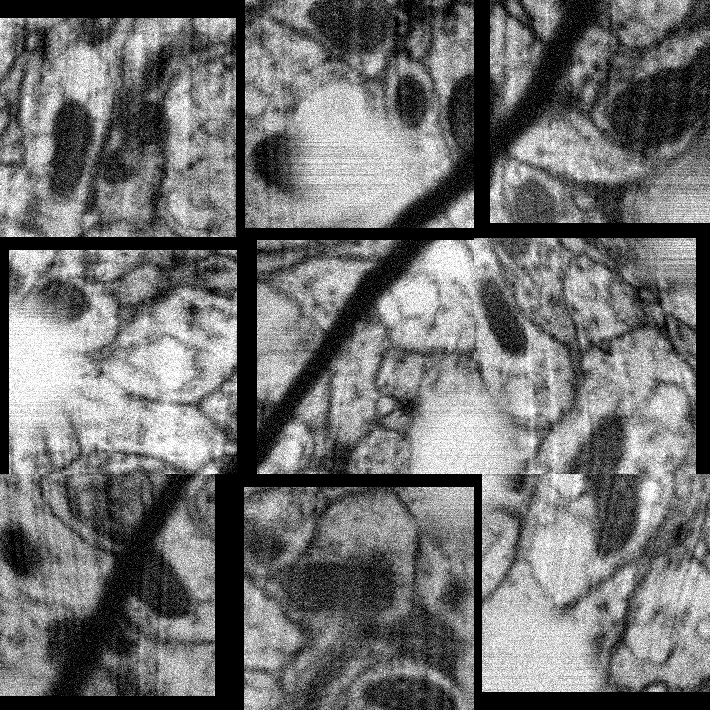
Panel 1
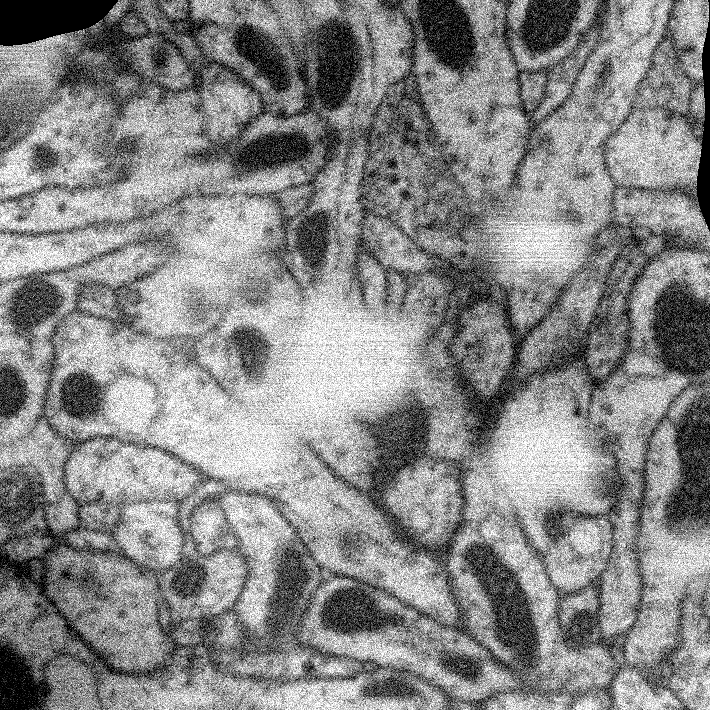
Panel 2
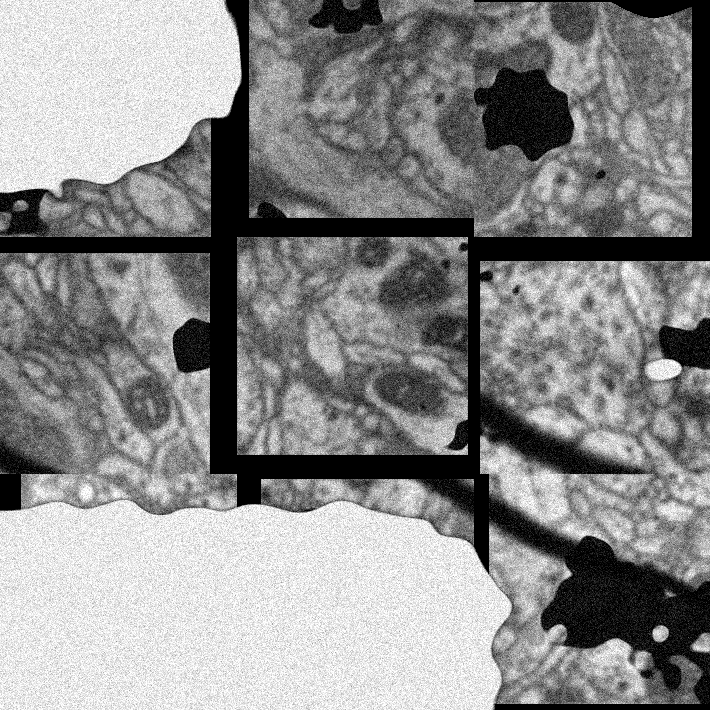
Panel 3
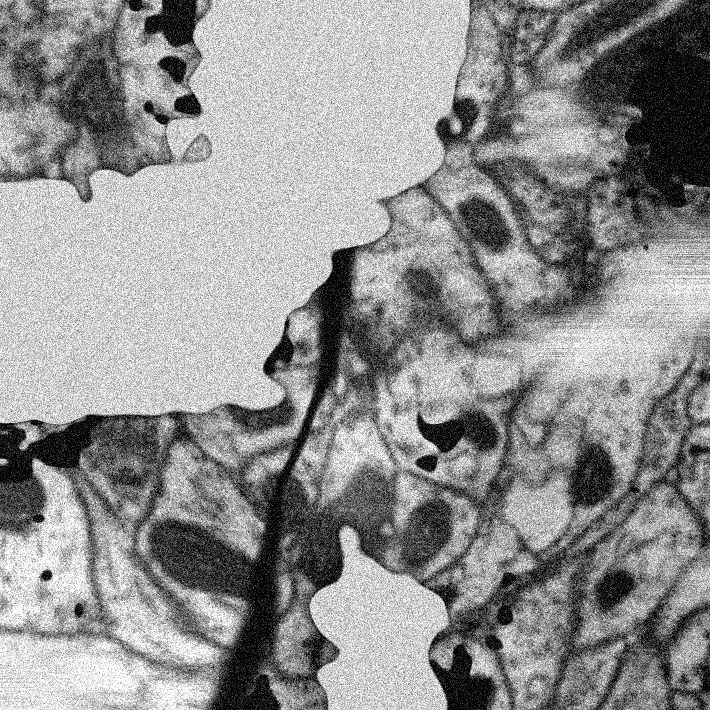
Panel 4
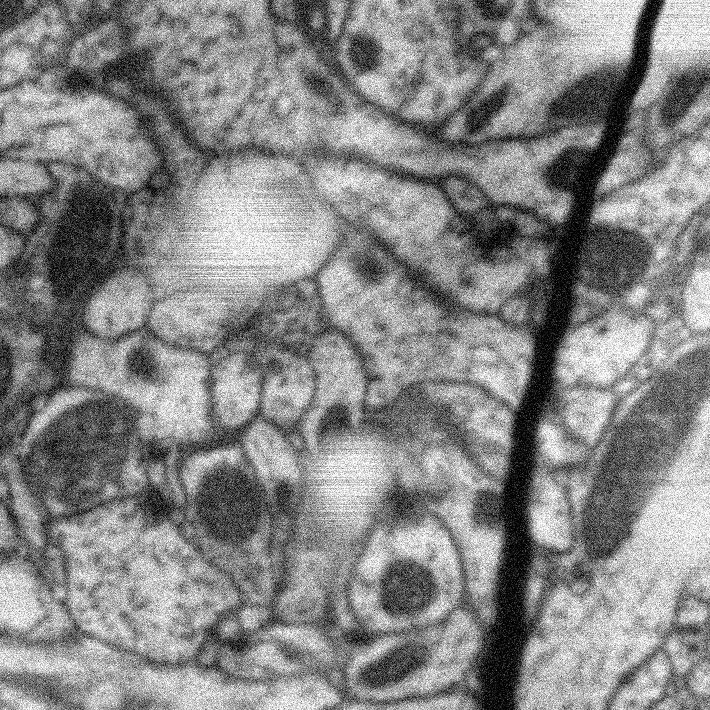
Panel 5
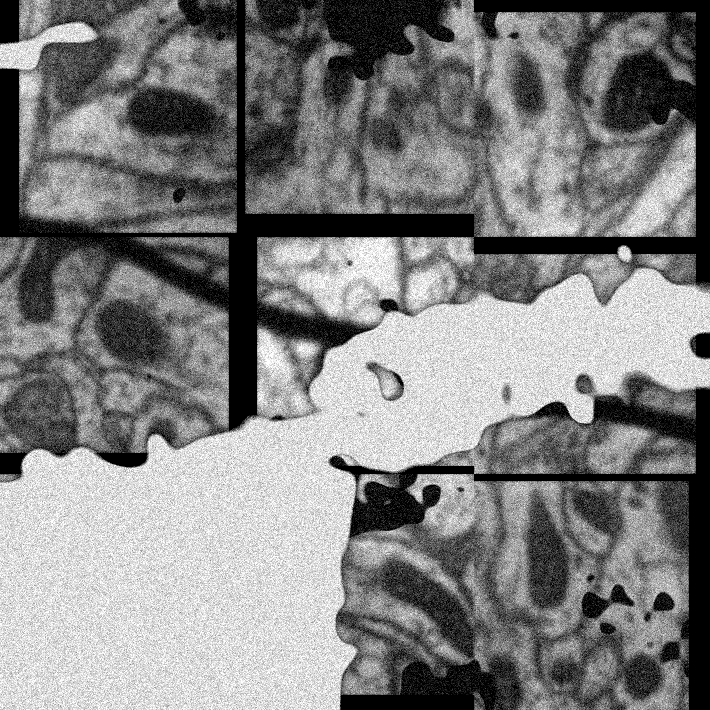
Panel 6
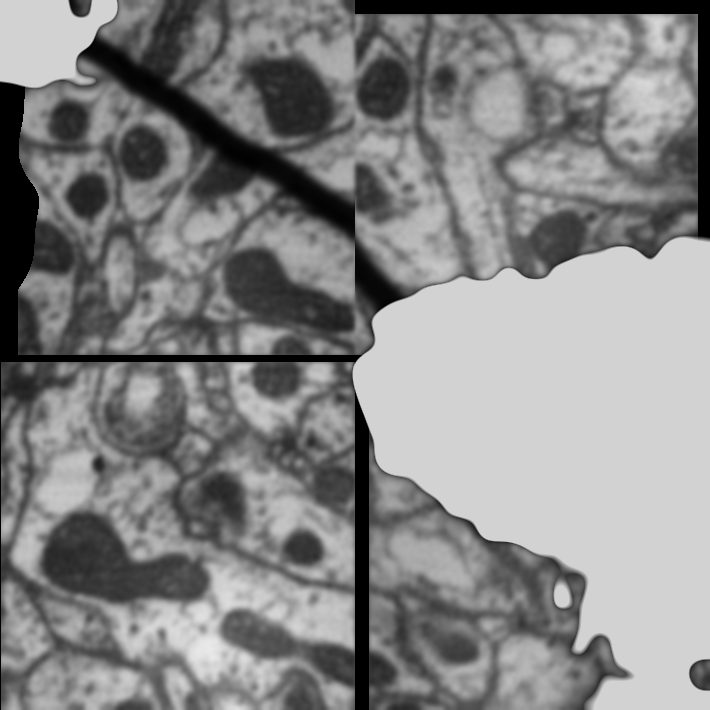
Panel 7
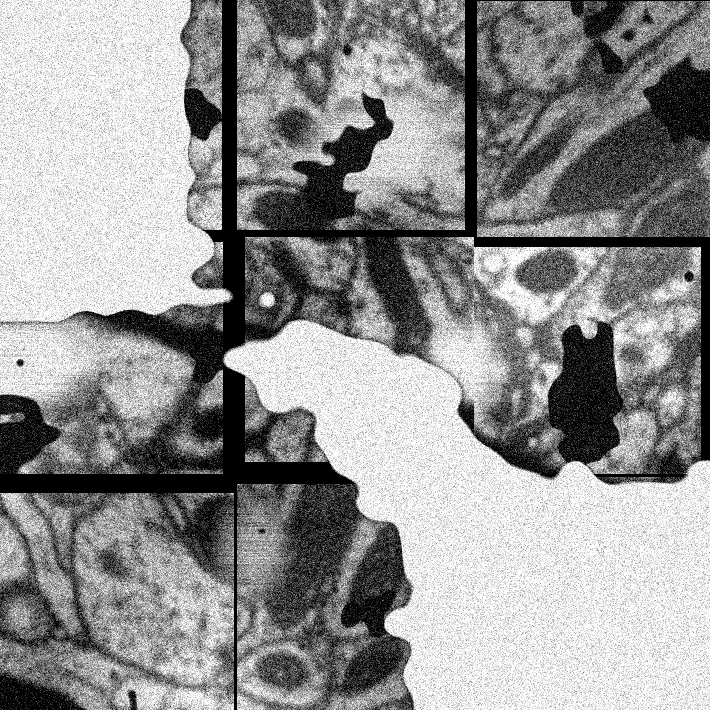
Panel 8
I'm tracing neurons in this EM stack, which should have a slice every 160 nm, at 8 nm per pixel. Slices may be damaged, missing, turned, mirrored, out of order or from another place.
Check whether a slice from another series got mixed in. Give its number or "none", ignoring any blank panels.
3

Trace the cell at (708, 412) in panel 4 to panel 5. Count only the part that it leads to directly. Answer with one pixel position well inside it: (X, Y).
(587, 412)

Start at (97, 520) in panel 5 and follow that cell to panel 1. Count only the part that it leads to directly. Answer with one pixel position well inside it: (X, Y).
(170, 583)

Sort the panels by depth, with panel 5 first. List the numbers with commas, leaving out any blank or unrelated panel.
5, 8, 4, 1, 7, 6, 2

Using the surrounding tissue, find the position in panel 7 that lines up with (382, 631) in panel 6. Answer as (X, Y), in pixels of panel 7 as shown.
(462, 626)

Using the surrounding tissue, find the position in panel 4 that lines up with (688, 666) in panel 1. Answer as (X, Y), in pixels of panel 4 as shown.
(695, 584)

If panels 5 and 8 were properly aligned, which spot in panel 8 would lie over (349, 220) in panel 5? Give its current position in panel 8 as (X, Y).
(381, 250)

